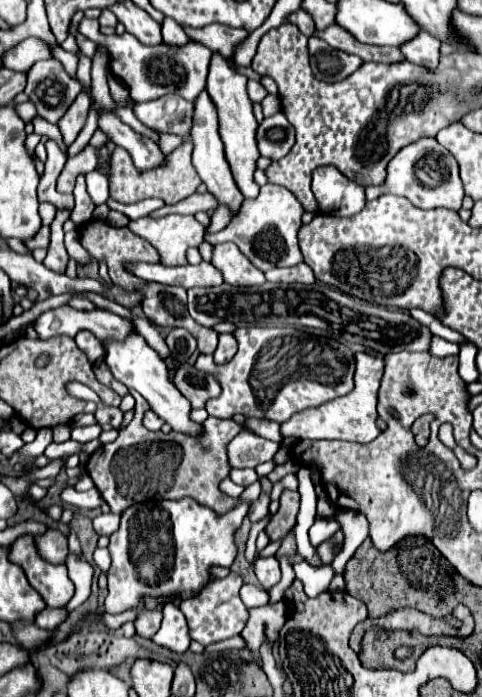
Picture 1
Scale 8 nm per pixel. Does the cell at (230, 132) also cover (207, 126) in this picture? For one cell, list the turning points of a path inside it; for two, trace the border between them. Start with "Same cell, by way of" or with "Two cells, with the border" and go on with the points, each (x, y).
Two cells, with the border (206, 89), (217, 109), (219, 136), (221, 137), (222, 145), (224, 146), (226, 161), (229, 163), (230, 166), (230, 173), (233, 175), (237, 187)

